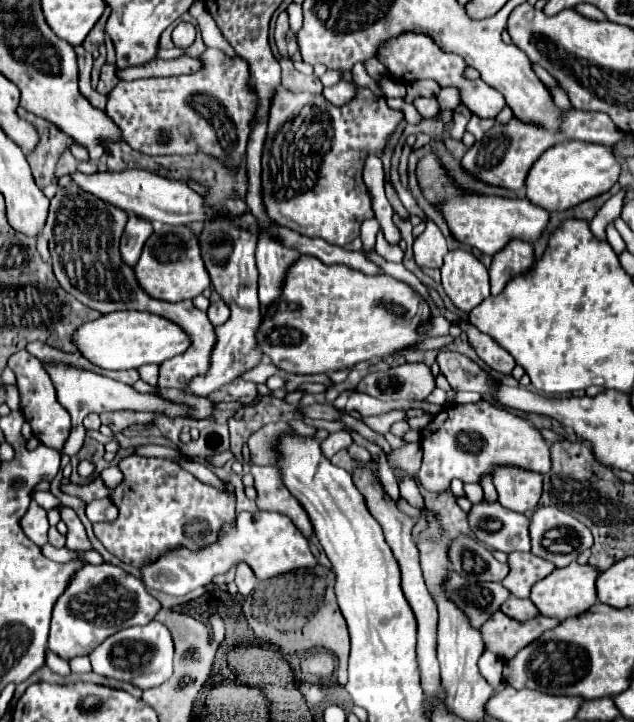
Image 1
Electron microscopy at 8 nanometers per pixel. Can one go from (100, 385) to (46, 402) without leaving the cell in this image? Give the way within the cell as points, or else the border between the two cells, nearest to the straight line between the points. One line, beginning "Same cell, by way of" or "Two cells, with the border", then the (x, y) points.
Two cells, with the border (42, 363), (43, 368), (49, 375), (50, 381), (53, 382), (57, 400), (70, 414), (72, 432), (61, 452)

